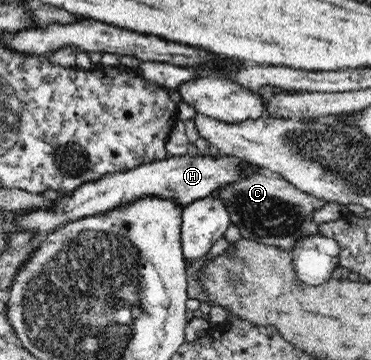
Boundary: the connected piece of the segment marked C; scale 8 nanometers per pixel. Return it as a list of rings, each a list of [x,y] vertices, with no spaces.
[[[257,166],[246,169],[244,177],[238,183],[224,186],[210,195],[221,198],[229,210],[231,223],[238,226],[243,238],[283,250],[291,250],[302,237],[319,233],[319,223],[312,220],[312,215],[327,203]]]

